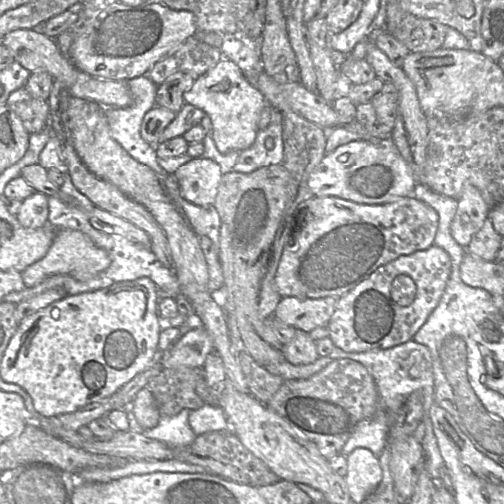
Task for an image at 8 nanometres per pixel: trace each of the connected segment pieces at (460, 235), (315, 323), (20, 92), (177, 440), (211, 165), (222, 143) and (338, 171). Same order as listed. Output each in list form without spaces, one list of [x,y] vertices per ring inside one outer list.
[[[464,184],[457,201],[458,207],[450,224],[450,233],[455,242],[466,249],[472,237],[482,228],[490,209],[479,190],[471,184]]]
[[[284,297],[278,303],[273,318],[299,331],[310,333],[313,329],[329,322],[337,298],[298,299]]]
[[[24,87],[13,91],[6,105],[20,118],[29,134],[38,133],[49,126],[48,101],[32,97]]]
[[[184,409],[174,416],[160,415],[155,427],[142,429],[143,436],[158,440],[173,449],[188,446],[196,435],[188,423],[188,415],[191,410]]]
[[[194,158],[175,173],[181,196],[201,208],[214,207],[222,179],[220,166],[207,158]]]
[[[222,58],[214,67],[196,79],[193,86],[184,92],[184,103],[203,110],[212,122],[212,137],[222,154],[243,151],[254,142],[261,111],[266,106],[262,93],[252,86],[241,69],[227,58]]]
[[[352,141],[326,154],[308,178],[307,185],[316,198],[338,198],[362,205],[382,205],[403,197],[414,197],[416,180],[392,142]]]

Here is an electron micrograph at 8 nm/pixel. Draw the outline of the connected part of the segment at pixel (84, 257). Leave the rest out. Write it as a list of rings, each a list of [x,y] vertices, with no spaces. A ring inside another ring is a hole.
[[[57,229],[46,255],[21,273],[25,287],[31,288],[48,277],[59,274],[86,281],[107,269],[109,265],[110,258],[106,251],[97,247],[87,235],[77,230]]]

